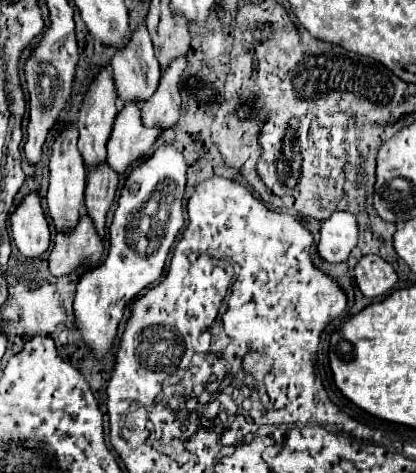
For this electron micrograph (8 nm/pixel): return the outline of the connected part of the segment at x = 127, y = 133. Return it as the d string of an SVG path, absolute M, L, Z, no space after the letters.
M127 104L119 110L113 134L107 144L107 164L123 176L129 166L151 152L159 136L157 128L143 128L139 118L139 104Z

